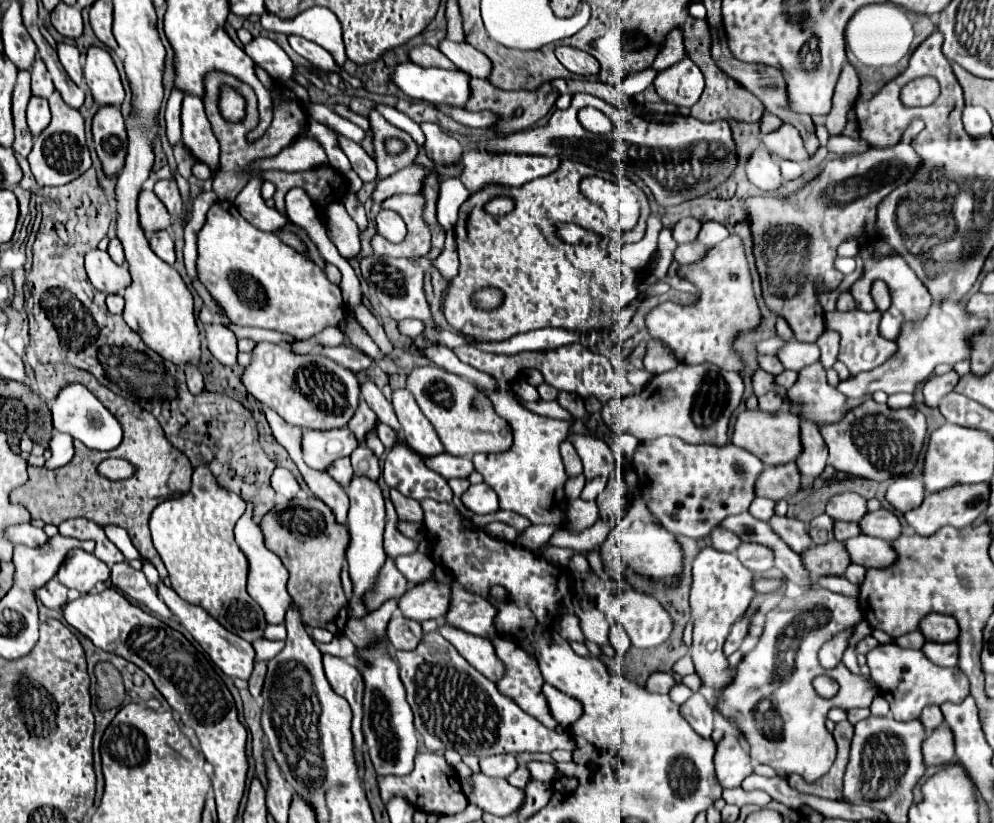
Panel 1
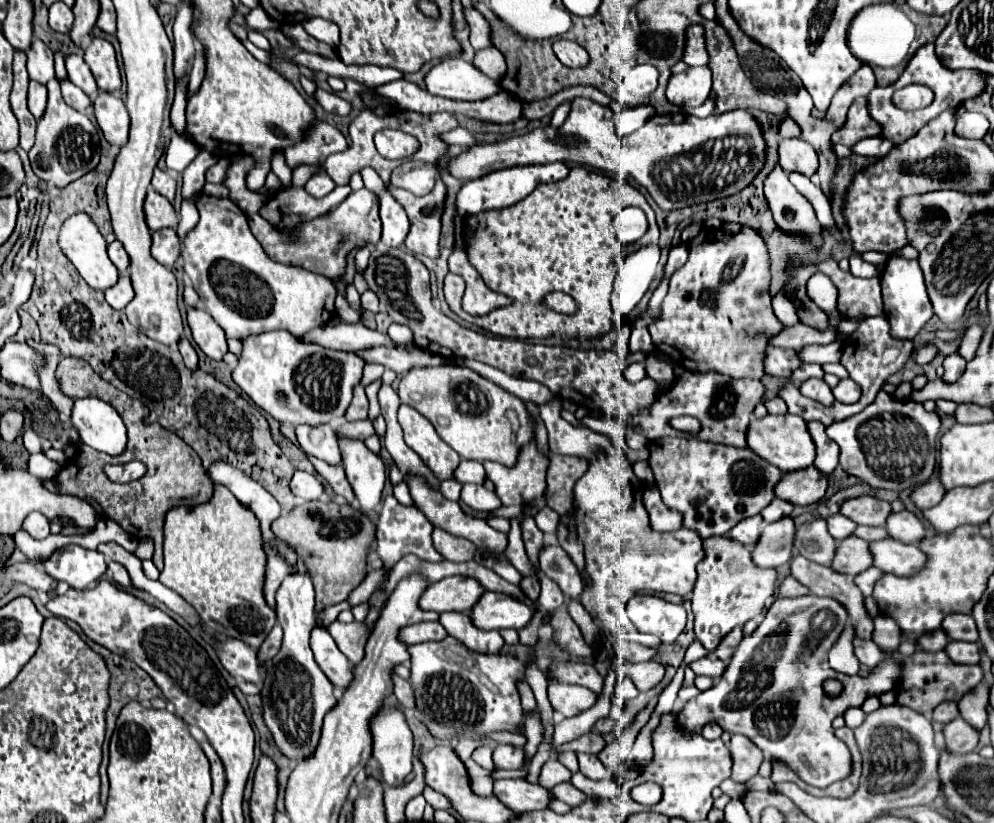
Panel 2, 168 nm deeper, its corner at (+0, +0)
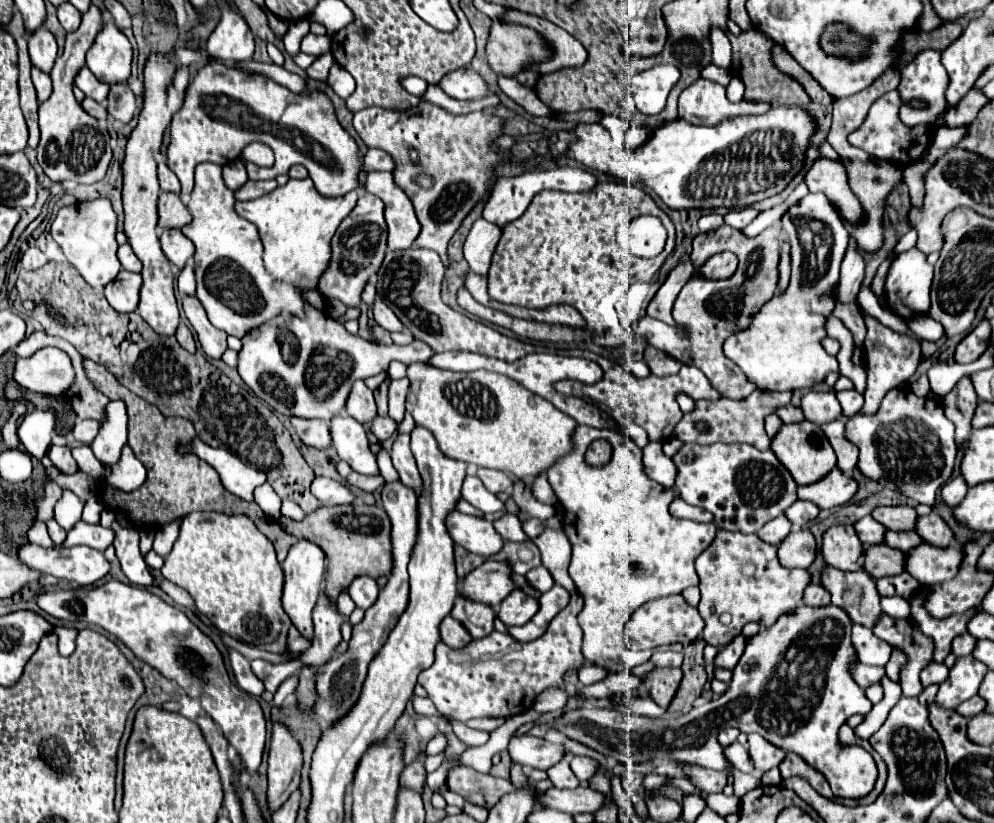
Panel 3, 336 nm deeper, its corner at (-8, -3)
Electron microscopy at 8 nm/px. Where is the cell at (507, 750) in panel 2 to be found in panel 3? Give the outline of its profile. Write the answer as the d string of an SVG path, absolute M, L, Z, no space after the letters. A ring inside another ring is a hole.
M520 735L510 739L510 757L512 761L520 763L522 767L534 767L534 769L548 769L564 757L564 747L560 743L548 743L538 737Z

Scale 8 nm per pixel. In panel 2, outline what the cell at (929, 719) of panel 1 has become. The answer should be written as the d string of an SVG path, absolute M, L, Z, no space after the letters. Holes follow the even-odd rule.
M942 702L942 704L938 704L934 708L932 722L936 722L936 724L948 724L948 722L952 722L958 716L960 716L960 710L958 710L956 702Z

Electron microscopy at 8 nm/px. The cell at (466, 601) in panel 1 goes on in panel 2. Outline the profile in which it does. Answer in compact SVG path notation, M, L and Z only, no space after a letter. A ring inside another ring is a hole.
M484 592L478 604L472 608L470 616L474 626L478 626L480 630L520 630L530 622L532 608L512 596L500 592Z

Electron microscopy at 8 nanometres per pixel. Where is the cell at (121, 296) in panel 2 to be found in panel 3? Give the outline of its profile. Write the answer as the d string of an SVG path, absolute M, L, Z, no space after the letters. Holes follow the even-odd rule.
M120 271L118 277L106 285L106 299L118 313L132 313L138 307L140 285L140 273Z

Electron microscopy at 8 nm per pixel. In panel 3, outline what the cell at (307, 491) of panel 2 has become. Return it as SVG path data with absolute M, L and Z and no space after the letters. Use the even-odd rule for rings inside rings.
M316 477L310 485L310 491L322 505L344 505L354 501L354 495L344 483L338 483L328 477Z

